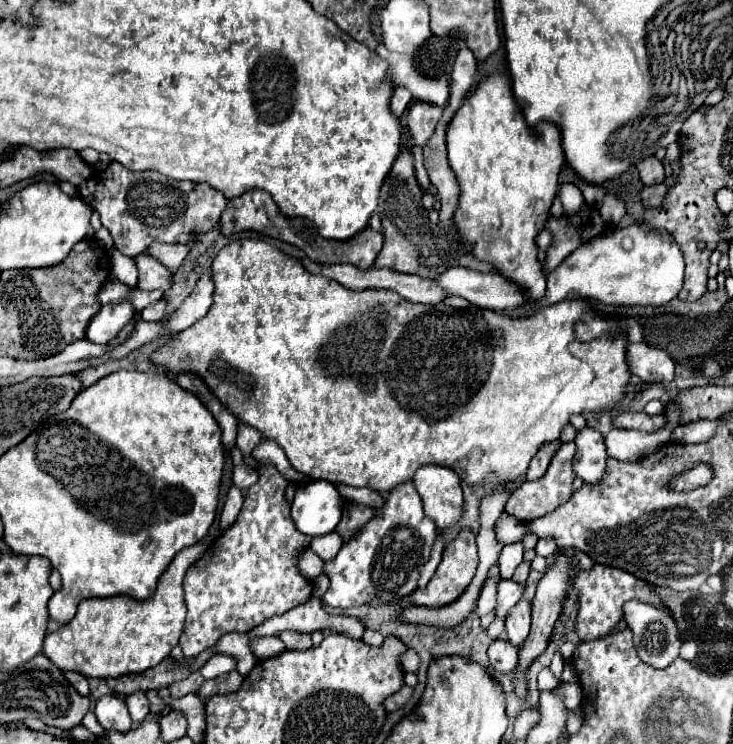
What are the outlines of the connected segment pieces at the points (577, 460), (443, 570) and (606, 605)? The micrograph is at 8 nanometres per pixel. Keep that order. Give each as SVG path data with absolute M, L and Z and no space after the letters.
M583 427L575 435L575 457L573 457L573 471L585 481L593 483L601 481L605 467L607 467L607 451L603 435L591 427Z
M463 527L459 531L459 535L445 547L443 559L441 559L435 575L431 577L429 585L425 589L415 589L411 595L407 595L407 601L411 605L425 605L425 607L449 605L451 601L455 601L455 597L459 597L459 593L463 593L463 589L467 589L467 585L471 583L471 579L475 575L475 569L477 569L475 533L471 531L471 527Z
M595 565L591 571L579 571L577 579L573 581L575 593L579 595L579 615L575 623L575 631L581 641L593 641L607 637L613 633L613 629L619 625L623 619L623 601L631 599L641 599L641 601L651 601L655 605L663 605L663 601L657 597L655 589L643 581L637 581L637 577L631 577L627 571L619 571L615 567L605 567L605 565Z

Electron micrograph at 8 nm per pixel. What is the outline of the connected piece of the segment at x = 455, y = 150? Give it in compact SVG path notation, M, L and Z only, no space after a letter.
M495 71L477 85L473 95L465 99L451 119L447 127L447 151L449 163L461 187L459 207L455 211L459 237L473 245L471 253L475 259L493 263L499 273L521 285L529 297L539 297L545 289L545 275L541 273L541 263L537 261L535 237L545 225L549 207L557 195L559 173L565 163L559 127L555 123L541 121L535 129L531 129L513 97L509 75Z

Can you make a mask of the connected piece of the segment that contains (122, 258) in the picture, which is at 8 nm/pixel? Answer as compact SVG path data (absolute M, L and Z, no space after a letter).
M117 249L111 251L111 273L113 273L113 277L117 277L123 285L127 285L127 287L131 287L131 289L137 289L139 271L137 271L135 259L119 253Z

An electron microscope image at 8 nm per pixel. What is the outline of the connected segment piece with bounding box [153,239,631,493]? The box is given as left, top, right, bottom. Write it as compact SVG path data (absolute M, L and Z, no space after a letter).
M241 239L223 247L213 259L213 281L215 301L207 315L195 321L189 329L177 333L175 339L155 351L153 361L165 365L171 373L191 371L199 375L219 397L219 401L237 415L239 421L245 421L247 425L259 429L263 437L275 439L285 449L285 455L293 469L311 479L327 479L331 483L369 487L379 493L389 493L399 483L413 479L415 471L421 465L431 463L455 469L455 473L459 473L459 477L469 485L483 483L487 475L493 475L495 487L505 477L515 479L519 473L525 473L531 457L539 451L539 447L547 441L559 439L561 429L569 423L569 415L583 411L605 411L627 395L627 383L631 377L625 365L627 339L623 335L601 337L593 343L579 343L575 339L575 323L589 307L585 301L559 301L529 317L507 317L475 305L469 305L467 309L455 309L443 303L417 305L403 299L395 291L351 291L333 279L311 275L297 259L285 255L283 251L271 247L261 239Z

